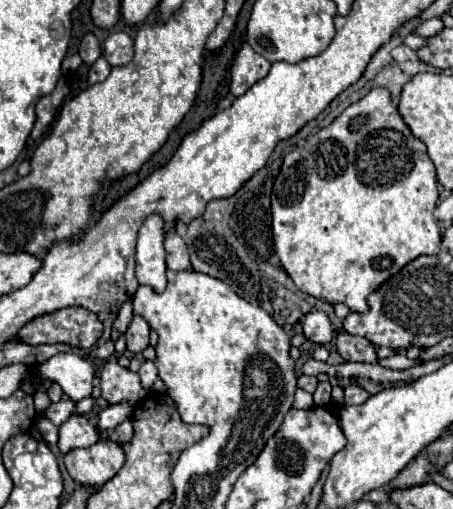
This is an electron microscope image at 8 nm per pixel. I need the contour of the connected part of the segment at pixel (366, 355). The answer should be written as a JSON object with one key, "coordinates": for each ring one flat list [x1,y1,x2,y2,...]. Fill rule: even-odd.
{"coordinates":[[340,333,336,337,336,347,344,361,360,361,360,363,376,363,378,361,376,347,364,337]]}

